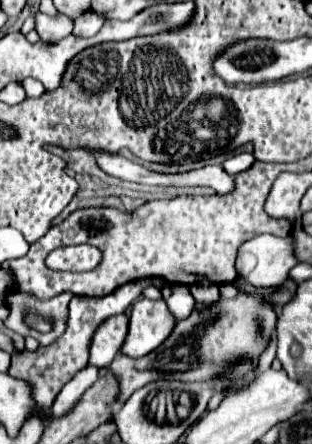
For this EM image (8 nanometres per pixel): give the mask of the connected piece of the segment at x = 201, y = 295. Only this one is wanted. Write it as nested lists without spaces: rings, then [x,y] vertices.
[[[204,279],[204,283],[197,283],[190,286],[190,291],[196,301],[202,301],[202,303],[212,303],[220,297],[218,293],[218,287],[214,283],[208,283]]]

